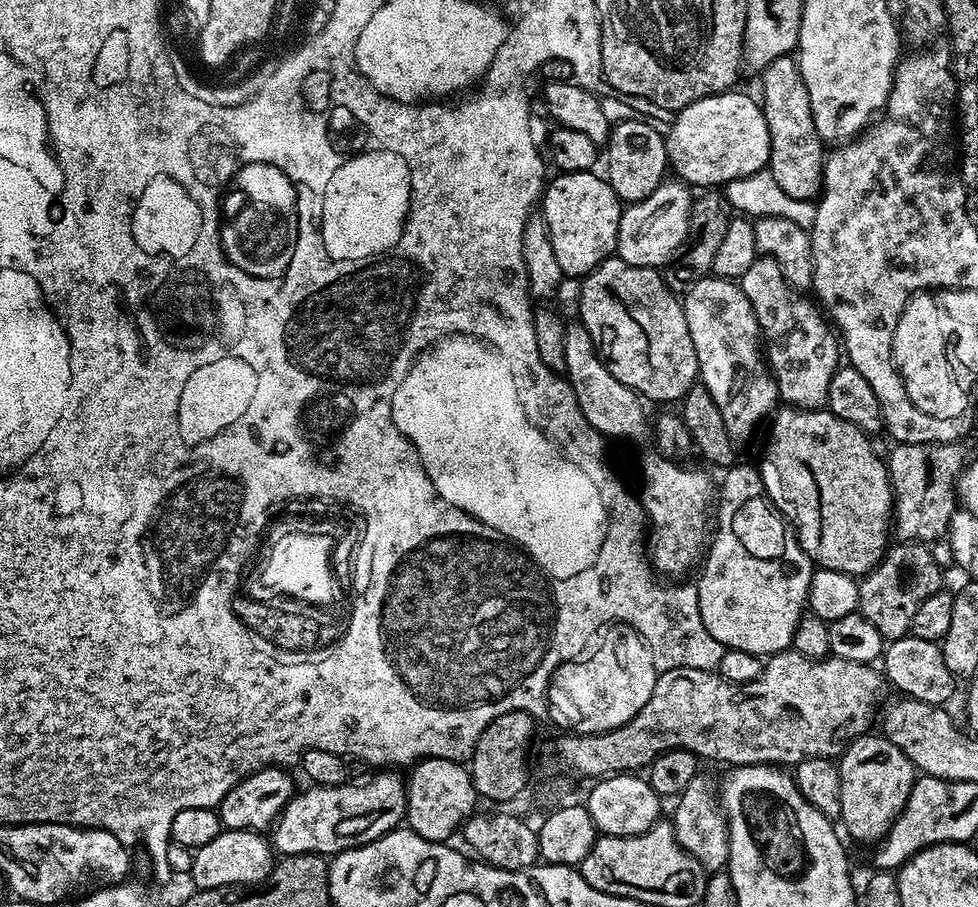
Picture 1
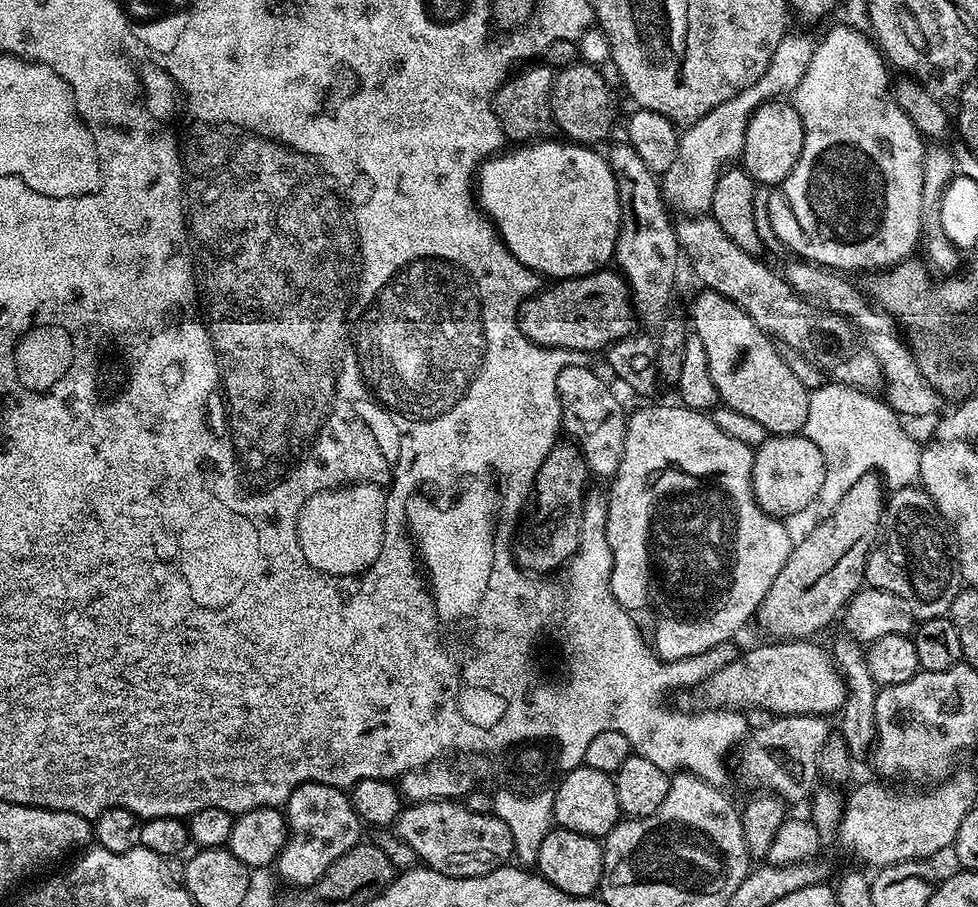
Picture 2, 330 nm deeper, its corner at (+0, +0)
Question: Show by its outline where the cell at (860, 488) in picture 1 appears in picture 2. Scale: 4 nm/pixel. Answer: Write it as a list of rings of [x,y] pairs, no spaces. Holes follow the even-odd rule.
[[[700,290],[692,300],[690,328],[695,336],[702,338],[702,346],[706,346],[710,378],[714,378],[714,386],[718,386],[725,405],[728,403],[738,415],[761,424],[768,434],[790,435],[803,429],[809,389],[794,378],[794,370],[784,361],[773,337],[762,331],[746,310],[730,302],[730,298],[722,298],[722,294]]]

